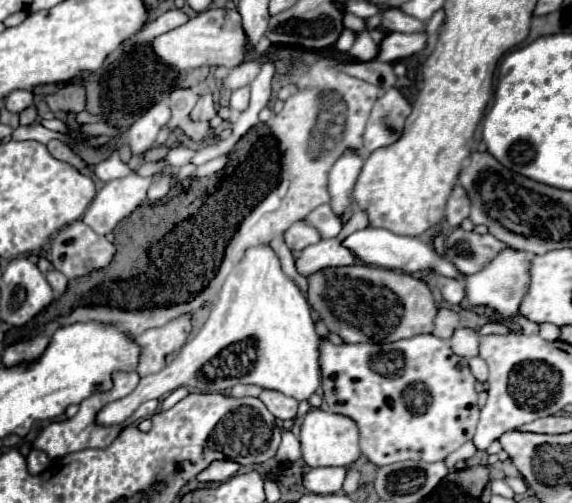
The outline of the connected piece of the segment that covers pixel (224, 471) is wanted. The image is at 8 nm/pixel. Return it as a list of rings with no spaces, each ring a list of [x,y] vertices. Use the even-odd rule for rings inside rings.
[[[221,459],[221,461],[211,463],[207,469],[203,469],[203,471],[197,475],[197,479],[199,479],[199,483],[203,483],[203,485],[207,485],[207,483],[223,483],[223,481],[227,481],[229,477],[233,477],[239,469],[241,469],[239,463],[229,461],[229,459]]]

